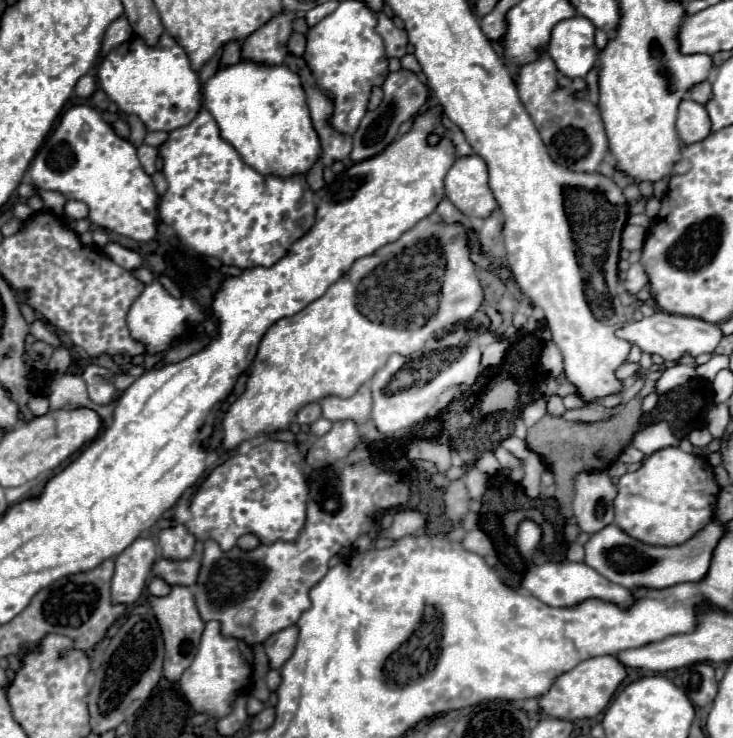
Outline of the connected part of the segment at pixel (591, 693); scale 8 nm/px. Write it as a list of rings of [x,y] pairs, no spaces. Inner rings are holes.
[[[603,655],[603,657],[591,657],[581,661],[575,669],[561,673],[551,689],[543,695],[537,697],[539,701],[539,709],[549,715],[549,717],[557,717],[557,719],[587,719],[587,717],[595,717],[597,713],[601,713],[605,709],[605,705],[609,703],[609,699],[613,697],[617,685],[625,679],[625,667],[613,657],[613,655]]]

